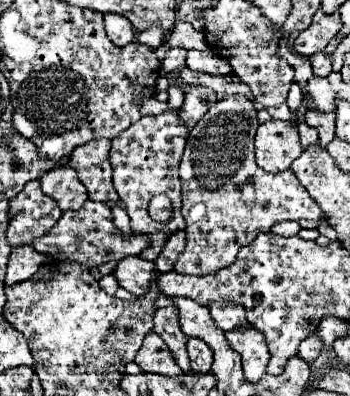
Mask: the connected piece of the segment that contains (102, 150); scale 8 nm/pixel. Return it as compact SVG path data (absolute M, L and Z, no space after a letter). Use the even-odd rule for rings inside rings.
M98 139L86 145L80 145L70 155L70 167L78 173L78 179L86 185L88 197L92 201L118 199L112 185L112 167L108 161L110 141Z

